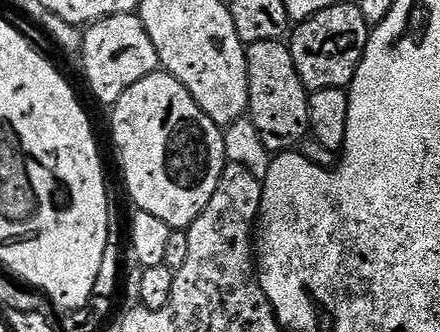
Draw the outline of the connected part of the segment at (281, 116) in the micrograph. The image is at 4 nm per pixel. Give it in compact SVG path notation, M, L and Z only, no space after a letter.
M278 40L257 41L248 45L245 57L247 58L247 74L249 75L249 106L247 109L248 119L256 126L265 147L270 153L280 154L298 147L304 136L310 135L309 131L309 98L304 82L299 78L295 70L293 55L288 43Z

